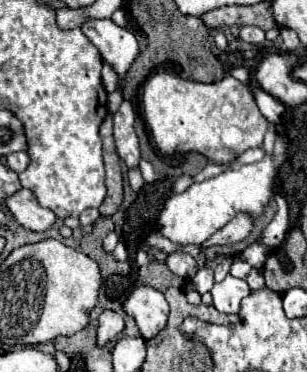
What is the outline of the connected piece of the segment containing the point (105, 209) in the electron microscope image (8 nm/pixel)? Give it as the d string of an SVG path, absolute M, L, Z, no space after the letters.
M111 117L101 123L101 139L103 139L103 159L105 159L105 173L107 173L107 197L101 203L99 211L103 217L113 215L121 203L123 203L123 177L121 177L121 167L119 167L119 157L115 151L113 143L113 133L111 133Z

